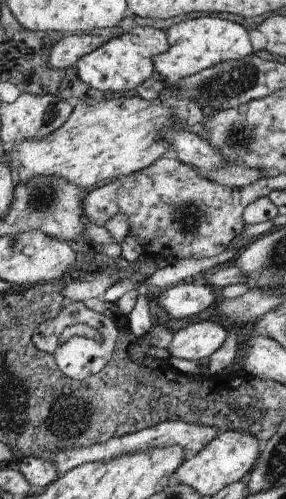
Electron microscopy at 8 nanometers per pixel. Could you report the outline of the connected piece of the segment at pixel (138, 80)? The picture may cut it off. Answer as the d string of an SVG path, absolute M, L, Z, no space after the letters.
M136 26L129 32L111 38L75 61L77 76L90 87L100 91L124 93L138 87L148 77L155 77L153 57L168 49L164 31L149 26Z

